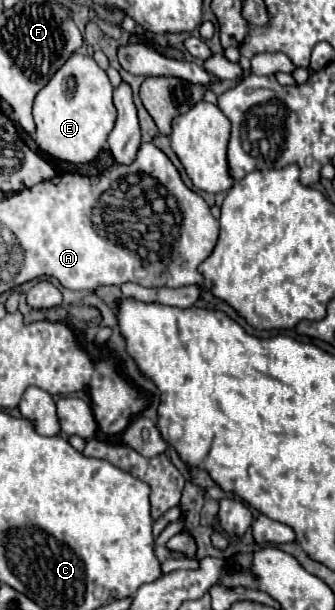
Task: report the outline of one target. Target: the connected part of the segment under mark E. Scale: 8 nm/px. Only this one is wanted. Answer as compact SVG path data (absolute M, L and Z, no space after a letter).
M74 53L34 99L34 139L38 147L60 161L74 165L94 161L104 149L106 139L116 123L112 91L114 89L106 71L100 69L92 57Z

